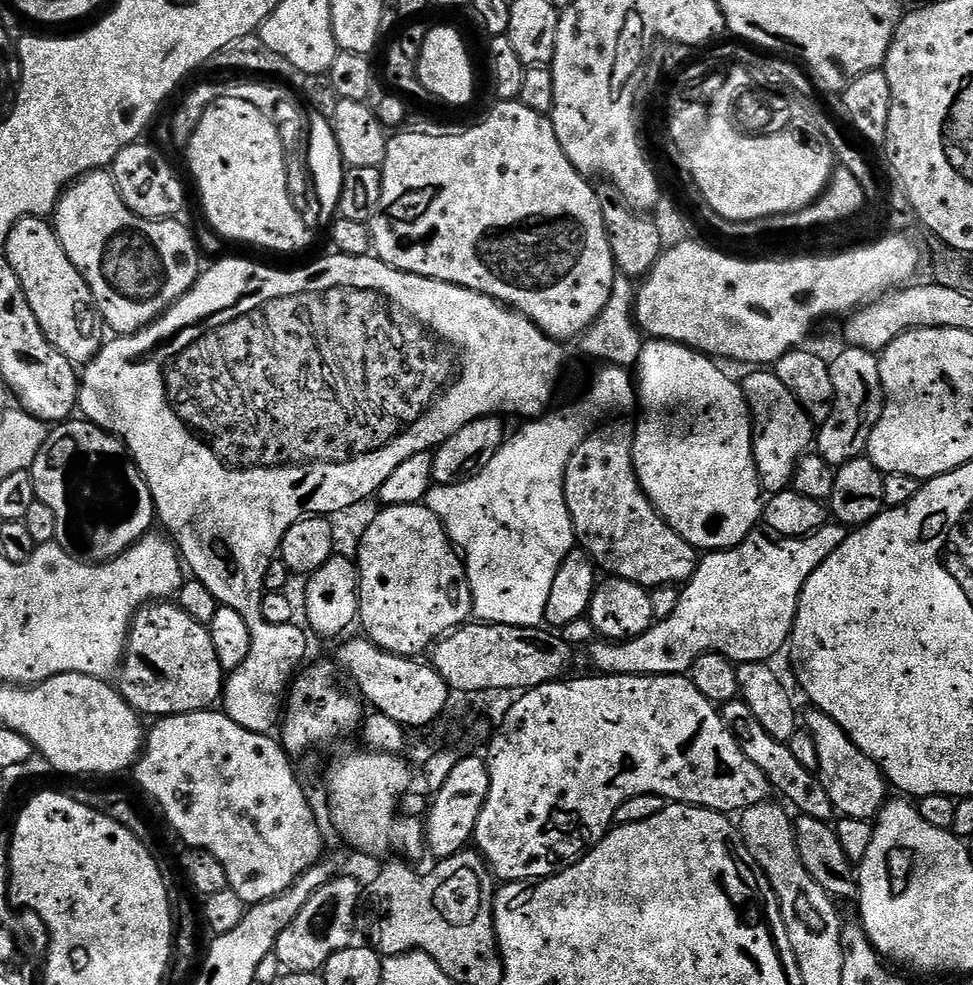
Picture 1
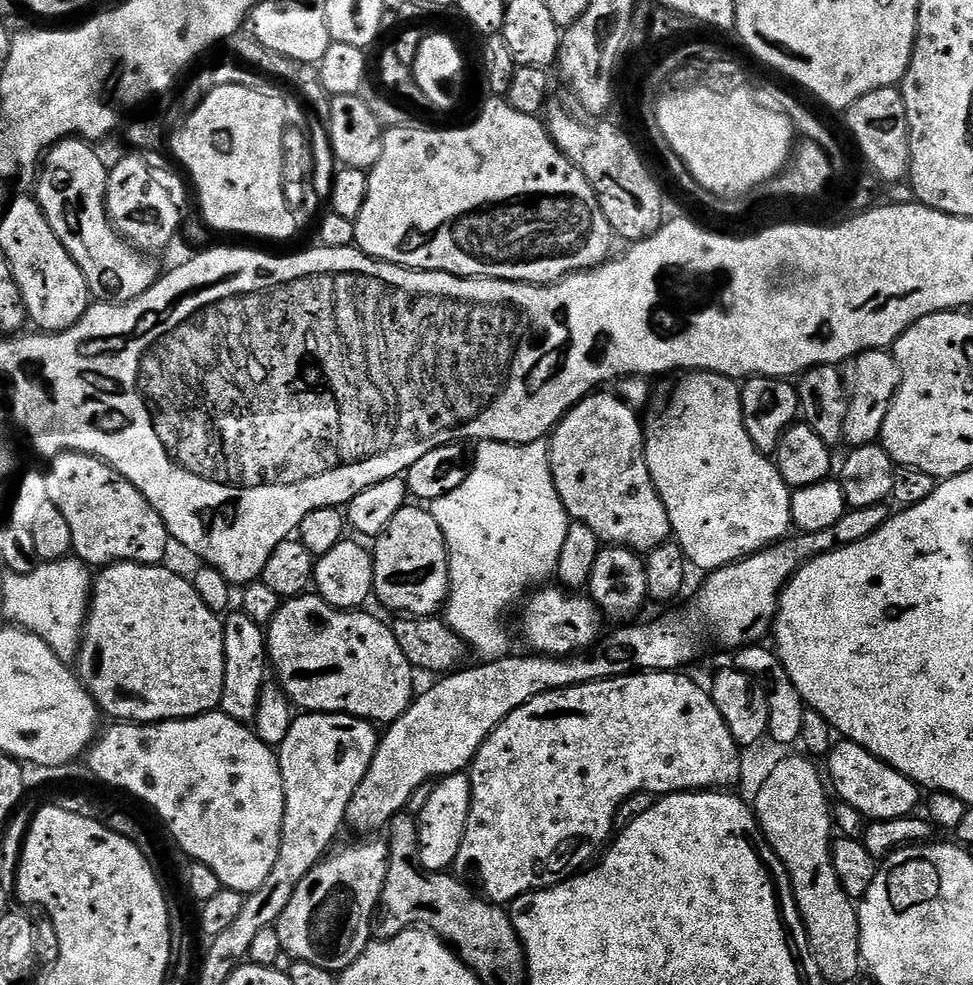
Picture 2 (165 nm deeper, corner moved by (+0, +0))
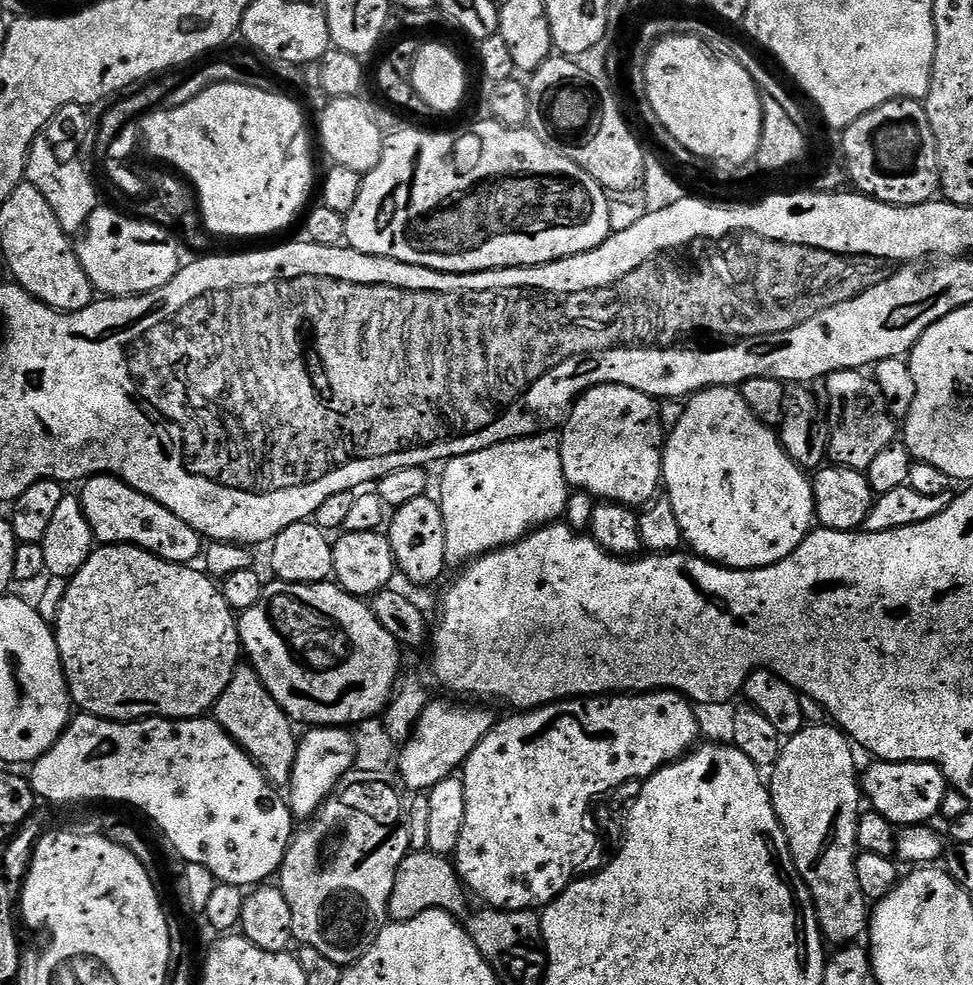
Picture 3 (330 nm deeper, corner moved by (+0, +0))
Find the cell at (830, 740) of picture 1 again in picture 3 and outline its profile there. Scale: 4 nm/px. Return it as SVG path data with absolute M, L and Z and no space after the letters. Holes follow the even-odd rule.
M876 760L862 772L862 796L870 803L871 811L882 814L894 826L928 824L931 816L940 816L942 798L950 790L947 778L937 764L923 764L917 760L910 762L890 762Z

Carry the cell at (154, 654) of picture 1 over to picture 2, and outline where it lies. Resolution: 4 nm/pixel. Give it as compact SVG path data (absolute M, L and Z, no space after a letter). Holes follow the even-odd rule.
M121 562L118 564L110 564L101 567L94 576L92 594L88 605L88 619L84 622L84 630L80 637L80 650L76 654L74 668L80 677L81 684L84 685L84 689L86 689L86 691L94 698L96 707L100 709L101 713L103 713L105 717L113 716L111 719L116 722L127 722L129 724L159 724L162 720L188 720L192 716L201 716L203 712L211 712L219 709L220 707L220 699L222 698L222 678L224 677L224 671L226 670L226 658L224 657L223 619L221 619L217 613L212 612L210 610L210 606L206 606L206 602L202 602L202 598L198 598L198 590L194 590L191 579L189 579L187 575L179 576L178 573L171 572L170 569L164 567L165 566L161 566L160 564L133 564L131 562Z

